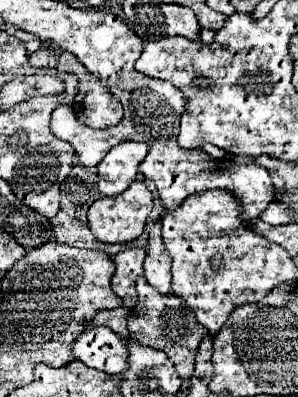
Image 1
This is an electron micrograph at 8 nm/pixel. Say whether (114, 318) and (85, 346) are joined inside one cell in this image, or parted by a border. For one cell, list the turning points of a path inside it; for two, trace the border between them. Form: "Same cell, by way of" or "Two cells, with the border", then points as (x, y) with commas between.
Two cells, with the border (93, 326), (110, 327), (110, 329), (112, 329), (112, 331), (114, 331), (116, 335), (119, 335), (120, 337), (122, 337), (122, 339), (129, 340)

